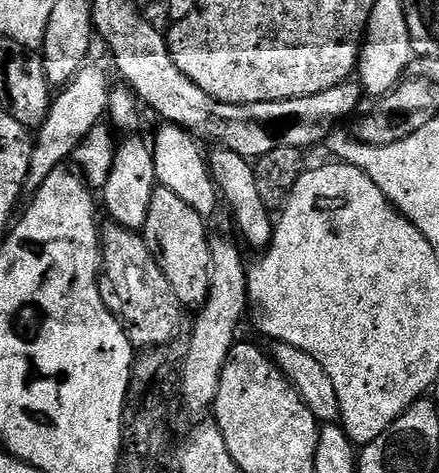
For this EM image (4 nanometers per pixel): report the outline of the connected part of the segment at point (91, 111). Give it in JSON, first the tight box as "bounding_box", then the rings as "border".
{"bounding_box":[26,64,113,190],"border":[[[84,64],[83,68],[74,74],[75,78],[60,93],[58,90],[54,94],[51,111],[45,123],[39,126],[33,141],[26,184],[28,190],[40,189],[45,179],[49,179],[49,175],[53,175],[53,171],[66,162],[63,160],[66,157],[68,160],[74,154],[75,148],[83,142],[85,135],[89,135],[89,131],[93,131],[93,127],[108,116],[107,104],[111,98],[113,82],[107,78],[105,70],[91,64]]]}

